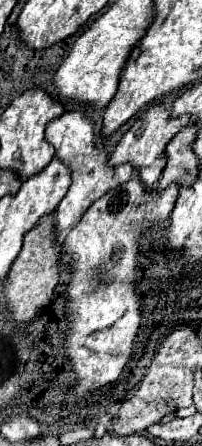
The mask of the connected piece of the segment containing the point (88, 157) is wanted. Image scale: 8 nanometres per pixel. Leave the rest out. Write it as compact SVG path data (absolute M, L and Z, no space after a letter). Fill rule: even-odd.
M82 110L64 112L60 118L50 122L46 126L46 140L56 148L56 156L72 168L72 184L56 208L56 224L58 224L56 230L66 232L78 224L78 220L94 200L104 196L108 190L124 184L126 180L130 180L134 168L108 164L112 148L108 148L108 144L96 136L94 122Z

